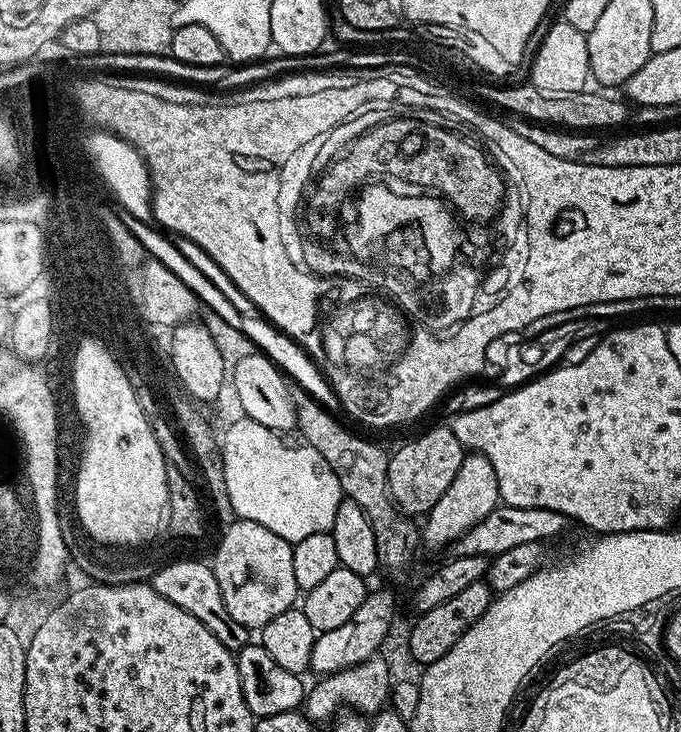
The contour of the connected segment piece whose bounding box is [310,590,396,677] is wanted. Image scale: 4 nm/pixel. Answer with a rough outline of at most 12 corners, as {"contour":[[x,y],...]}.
{"contour":[[388,592],[368,597],[342,626],[319,633],[311,671],[321,677],[381,651],[396,616]]}

